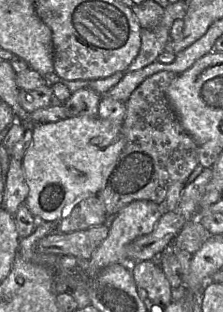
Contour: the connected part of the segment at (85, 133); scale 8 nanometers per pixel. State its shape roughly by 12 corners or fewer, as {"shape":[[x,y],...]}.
{"shape":[[76,116],[25,128],[25,203],[57,223],[97,195],[122,125]]}

